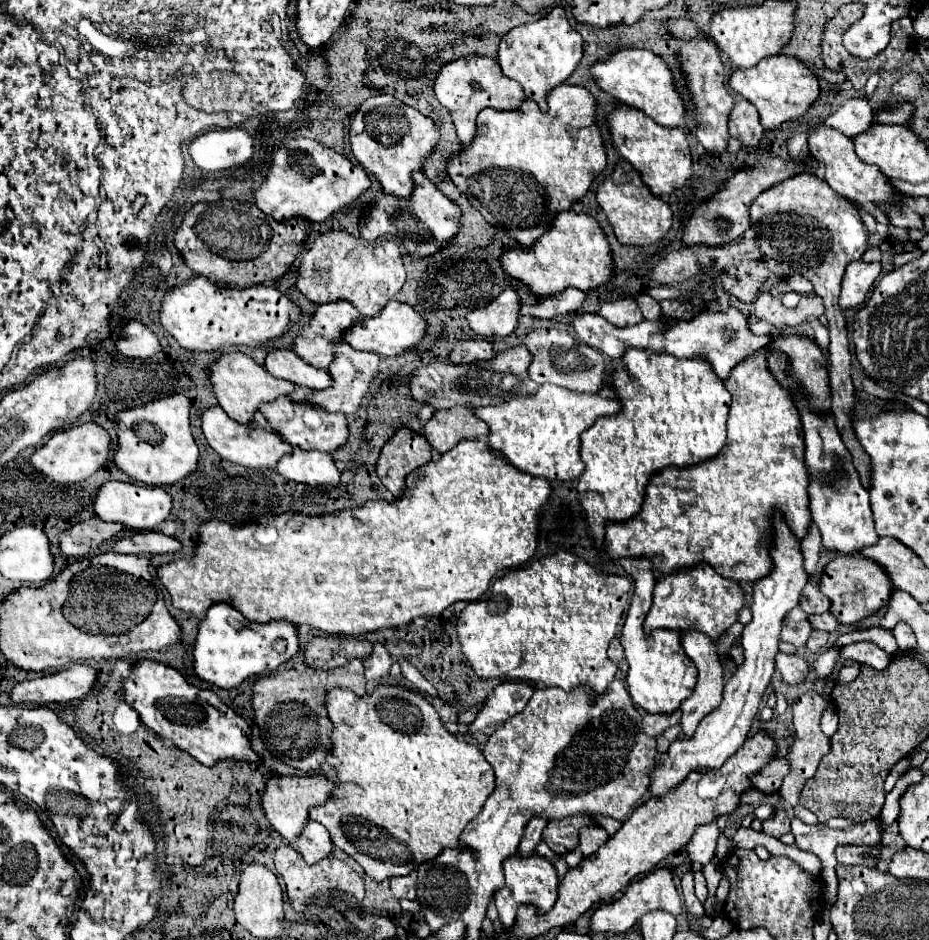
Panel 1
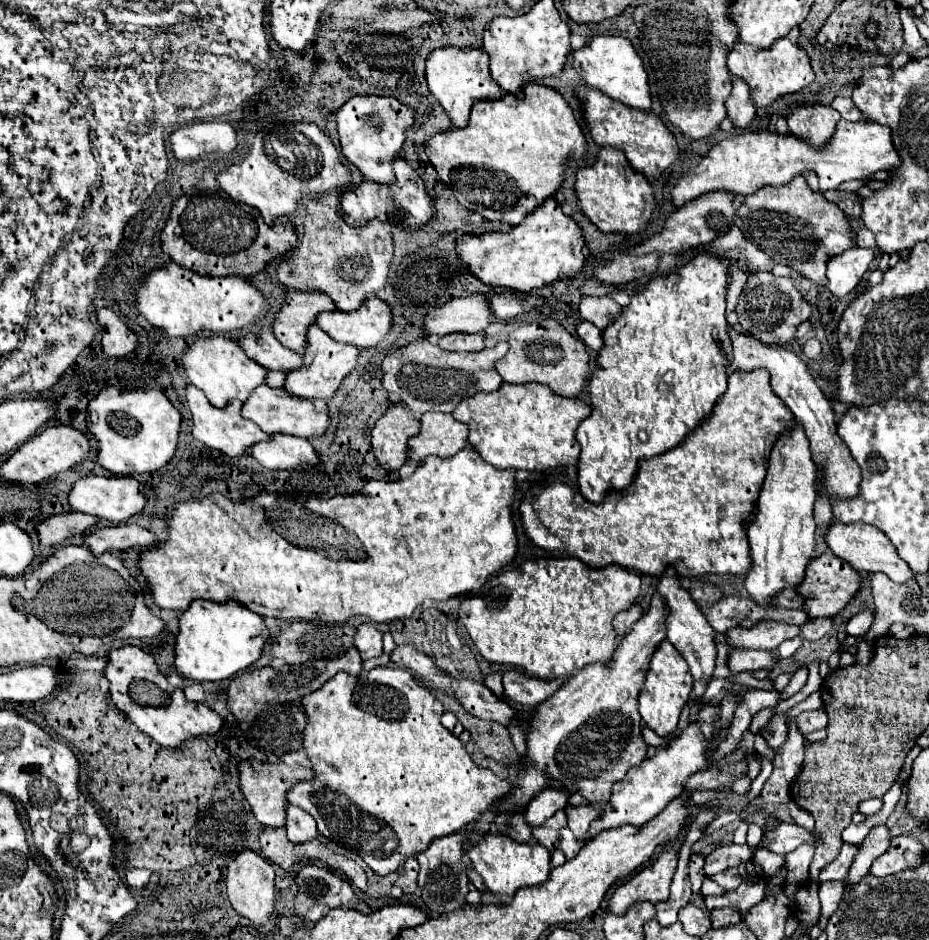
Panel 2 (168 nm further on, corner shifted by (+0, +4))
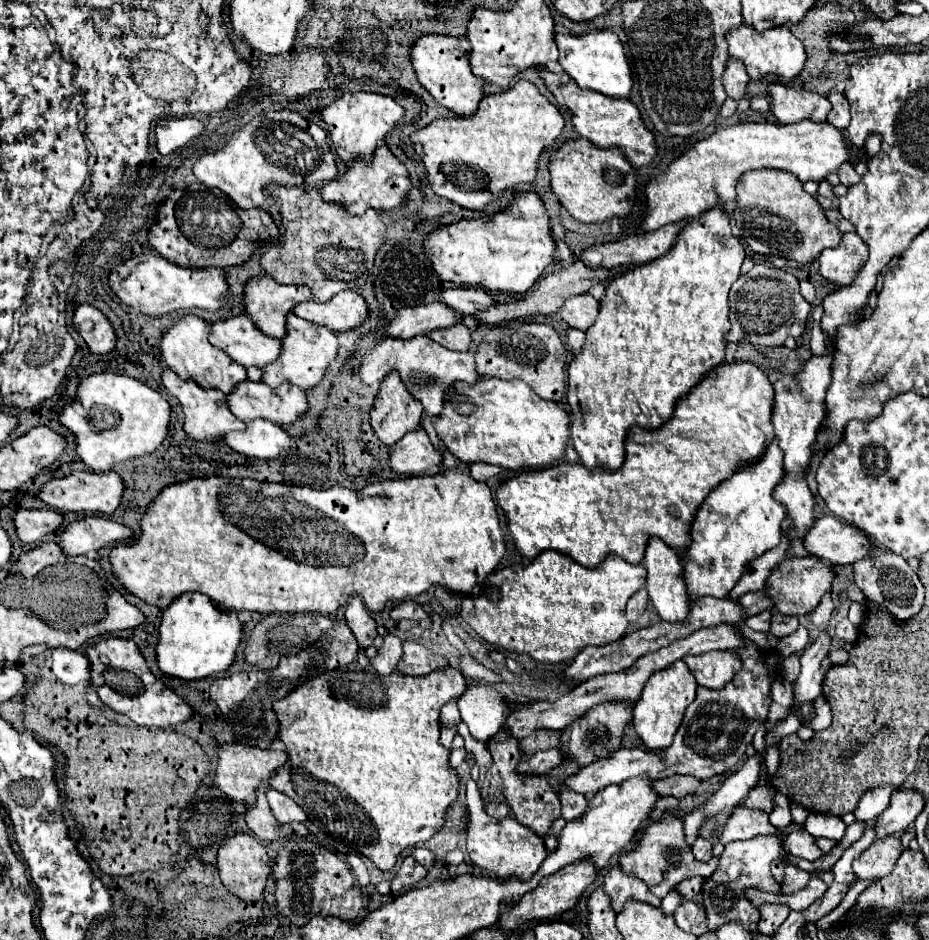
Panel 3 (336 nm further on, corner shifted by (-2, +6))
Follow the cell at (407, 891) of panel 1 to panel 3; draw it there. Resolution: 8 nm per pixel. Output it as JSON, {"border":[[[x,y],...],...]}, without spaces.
{"border":[[[407,856],[395,876],[395,880],[391,882],[391,890],[393,894],[401,894],[401,892],[407,892],[411,888],[415,888],[415,884],[419,880],[423,880],[427,874],[427,868],[425,866],[419,866],[419,862],[413,860],[413,856]]]}

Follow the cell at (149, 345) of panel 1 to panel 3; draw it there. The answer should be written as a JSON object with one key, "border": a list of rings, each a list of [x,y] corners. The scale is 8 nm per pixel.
{"border":[[[83,304],[75,310],[75,328],[95,354],[109,354],[117,346],[117,334],[109,318],[91,304]]]}

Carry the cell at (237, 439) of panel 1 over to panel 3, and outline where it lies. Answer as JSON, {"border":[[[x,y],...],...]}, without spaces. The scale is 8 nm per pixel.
{"border":[[[165,370],[163,372],[163,386],[183,406],[183,412],[185,412],[185,424],[183,424],[183,428],[185,428],[187,436],[191,436],[195,440],[207,440],[207,442],[213,440],[215,442],[215,440],[223,440],[223,436],[229,434],[229,432],[245,430],[245,424],[237,416],[231,414],[229,404],[227,404],[227,394],[215,392],[215,390],[207,390],[205,392],[193,380],[179,378],[173,370]]]}

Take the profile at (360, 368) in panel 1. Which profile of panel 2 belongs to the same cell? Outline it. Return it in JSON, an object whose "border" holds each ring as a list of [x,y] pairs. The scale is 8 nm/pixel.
{"border":[[[309,326],[309,330],[307,330],[307,344],[305,344],[305,350],[303,350],[303,364],[301,364],[299,370],[287,372],[283,388],[291,396],[297,396],[297,398],[329,400],[335,394],[335,390],[339,388],[341,380],[353,370],[353,366],[357,362],[357,354],[359,354],[357,346],[335,342],[319,326]]]}

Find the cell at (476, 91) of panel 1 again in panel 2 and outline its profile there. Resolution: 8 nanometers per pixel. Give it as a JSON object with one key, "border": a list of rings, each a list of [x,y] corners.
{"border":[[[437,48],[431,50],[425,58],[425,80],[429,92],[439,100],[445,108],[451,124],[455,128],[463,128],[469,122],[471,104],[477,100],[497,100],[505,92],[491,80],[489,76],[489,56],[481,48]]]}

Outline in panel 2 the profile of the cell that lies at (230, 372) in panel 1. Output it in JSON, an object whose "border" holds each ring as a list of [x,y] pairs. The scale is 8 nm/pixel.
{"border":[[[215,334],[199,336],[195,342],[191,342],[181,356],[181,366],[185,368],[189,382],[199,390],[203,390],[207,400],[215,408],[225,408],[227,400],[233,400],[233,398],[239,398],[241,402],[245,402],[247,396],[257,386],[261,386],[267,376],[267,370],[263,366],[257,366],[257,362],[251,362],[237,342]]]}

